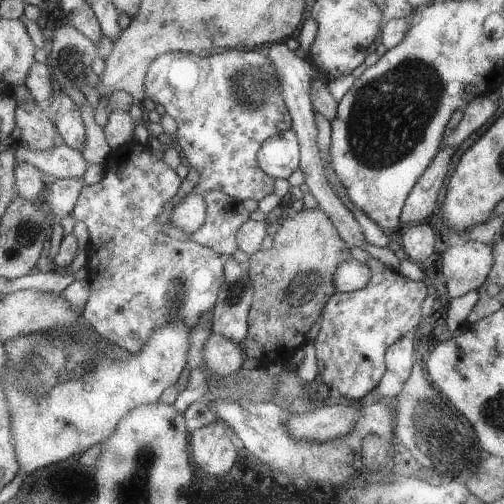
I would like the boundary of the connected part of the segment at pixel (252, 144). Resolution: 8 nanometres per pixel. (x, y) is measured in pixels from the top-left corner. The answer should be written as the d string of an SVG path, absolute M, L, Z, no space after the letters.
M263 48L218 50L205 58L184 51L162 53L155 56L147 68L144 97L155 105L160 104L177 123L177 144L190 168L198 175L194 190L201 193L222 191L239 203L245 200L258 202L274 192L274 180L259 169L256 155L267 138L290 130L292 121L281 97L277 72L263 54Z

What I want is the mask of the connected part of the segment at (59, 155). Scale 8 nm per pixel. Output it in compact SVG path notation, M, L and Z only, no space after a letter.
M15 143L11 150L15 164L21 162L32 165L55 179L82 178L83 173L91 165L83 159L79 151L65 144L53 146L50 150L39 153L25 148L21 143Z

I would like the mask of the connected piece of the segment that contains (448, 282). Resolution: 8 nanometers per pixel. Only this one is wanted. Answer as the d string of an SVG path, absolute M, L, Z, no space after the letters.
M478 241L447 247L442 254L441 274L449 297L461 297L479 289L493 265L491 250L491 246Z

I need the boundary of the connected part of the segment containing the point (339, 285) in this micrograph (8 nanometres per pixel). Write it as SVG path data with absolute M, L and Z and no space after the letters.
M353 258L342 261L332 275L335 293L349 293L364 288L370 278L369 268Z

